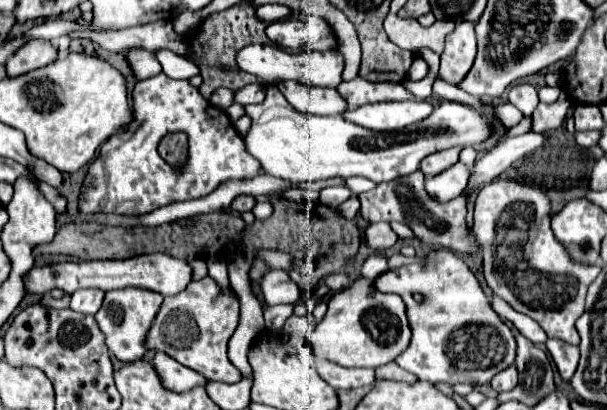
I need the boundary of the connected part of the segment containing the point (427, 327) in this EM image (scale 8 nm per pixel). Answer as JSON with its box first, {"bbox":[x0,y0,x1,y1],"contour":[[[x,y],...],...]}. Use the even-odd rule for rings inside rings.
{"bbox":[375,248,515,386],"contour":[[[437,248],[431,250],[425,256],[425,264],[407,264],[401,266],[397,270],[387,270],[385,274],[381,274],[375,282],[375,288],[381,292],[395,292],[403,298],[405,306],[407,306],[407,318],[411,324],[411,344],[407,346],[405,352],[401,352],[401,356],[395,358],[395,362],[405,368],[407,372],[415,374],[419,380],[429,380],[429,382],[449,382],[449,378],[459,380],[459,382],[467,382],[467,384],[475,384],[481,386],[485,382],[489,382],[497,372],[509,368],[515,364],[515,336],[511,332],[511,328],[499,318],[499,314],[491,308],[487,294],[481,290],[475,274],[469,270],[469,266],[465,264],[465,260],[447,248]],[[419,292],[425,296],[425,300],[419,304],[413,300],[413,294]]]}

